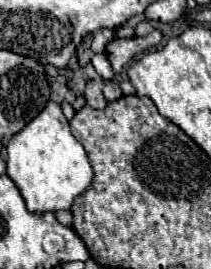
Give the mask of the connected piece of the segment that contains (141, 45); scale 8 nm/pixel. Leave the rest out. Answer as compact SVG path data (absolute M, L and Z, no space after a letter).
M153 30L147 36L131 36L131 38L113 38L107 46L105 46L105 54L113 66L115 74L121 74L121 70L127 66L127 62L135 56L141 54L153 46L157 46L161 42L161 32Z

